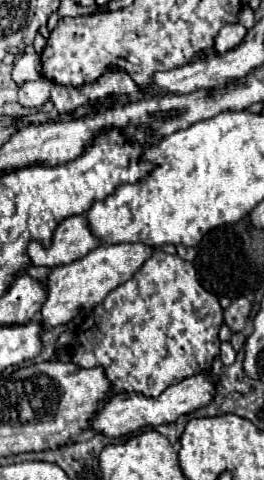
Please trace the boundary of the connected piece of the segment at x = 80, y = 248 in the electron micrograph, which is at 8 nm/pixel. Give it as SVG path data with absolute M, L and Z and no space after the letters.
M81 214L81 216L65 218L57 226L49 248L43 248L41 242L33 240L27 252L35 266L61 266L83 258L99 244L101 240L97 240L97 236L89 232L89 226L85 224L85 216Z

